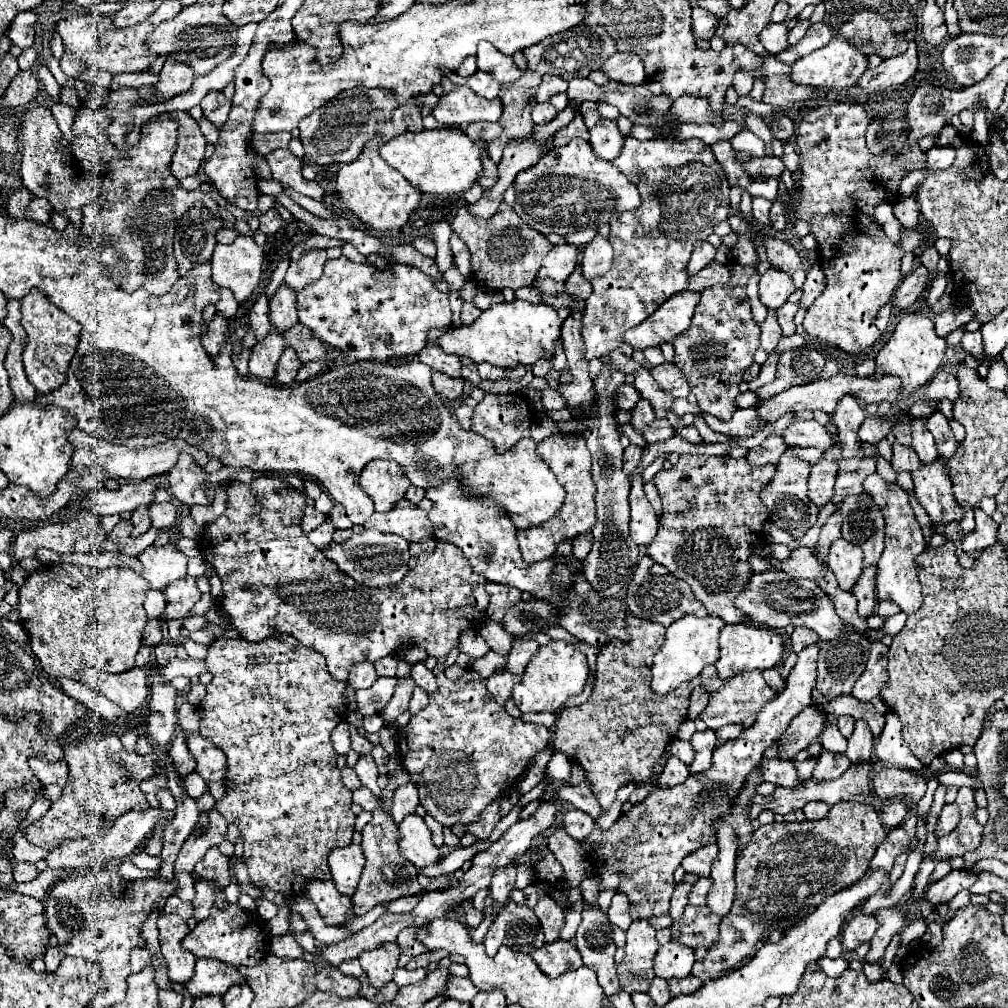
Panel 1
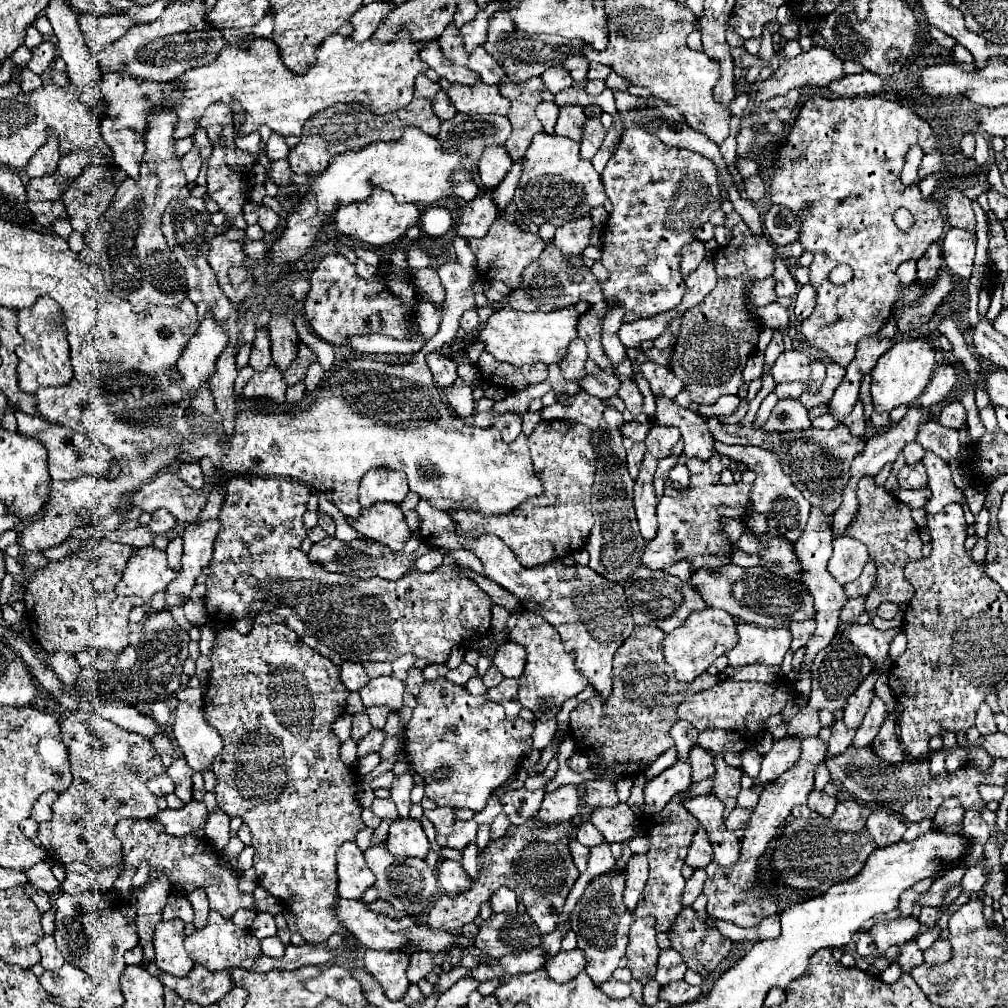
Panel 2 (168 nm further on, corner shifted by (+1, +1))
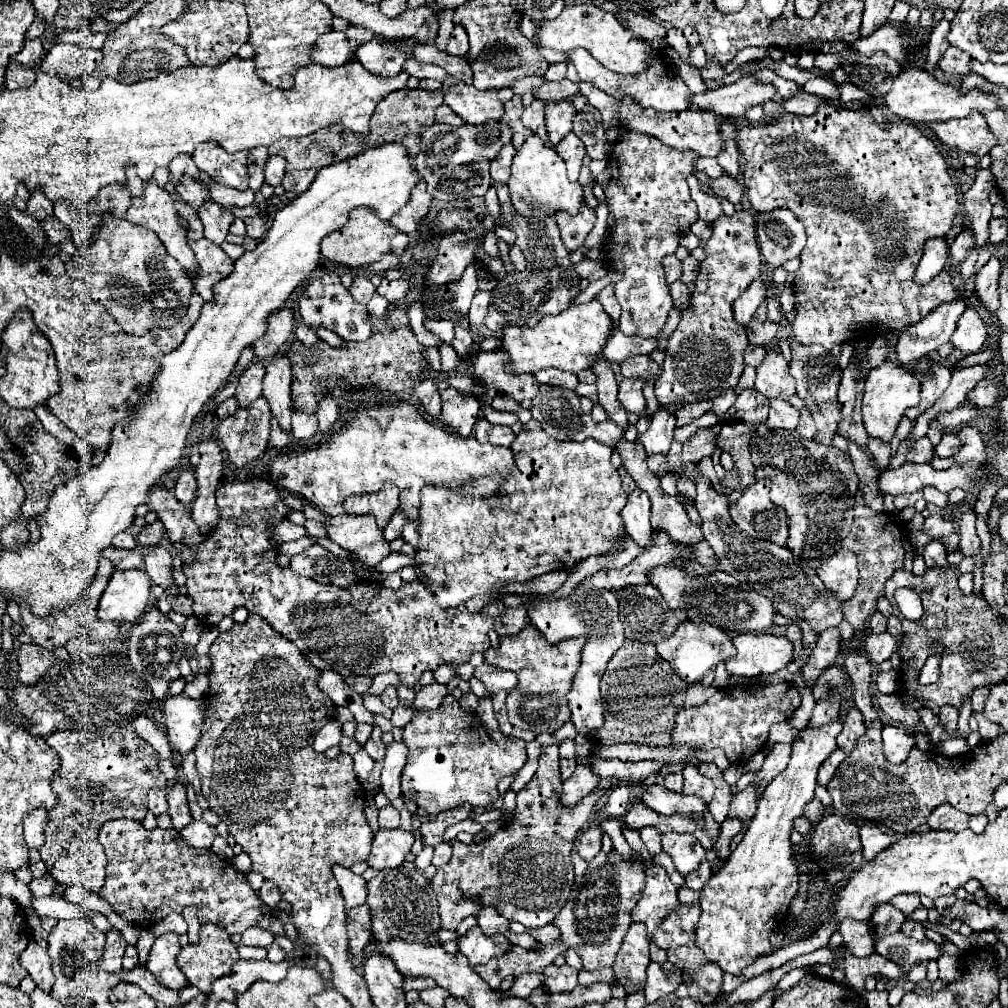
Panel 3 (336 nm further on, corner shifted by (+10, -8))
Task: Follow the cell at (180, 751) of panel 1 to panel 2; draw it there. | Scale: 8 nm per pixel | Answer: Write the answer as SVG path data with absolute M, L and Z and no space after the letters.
M176 758L174 764L166 770L166 774L172 778L172 782L174 782L174 786L176 786L174 794L176 794L184 804L188 804L188 802L192 800L192 774L194 774L194 770L186 764L184 758Z

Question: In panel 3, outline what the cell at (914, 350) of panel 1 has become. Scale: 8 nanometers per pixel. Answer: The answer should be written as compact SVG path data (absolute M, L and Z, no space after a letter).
M885 361L883 365L871 369L867 379L865 379L863 409L861 409L863 425L865 425L867 435L869 437L879 437L883 441L891 441L905 409L919 403L919 391L921 391L921 383L917 381L917 377L911 371L897 365L897 363Z

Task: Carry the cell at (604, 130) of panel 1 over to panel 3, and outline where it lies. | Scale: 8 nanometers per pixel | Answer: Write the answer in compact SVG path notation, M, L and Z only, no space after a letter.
M569 133L565 135L565 139L557 145L555 149L567 163L567 175L571 181L577 181L579 171L581 171L581 161L585 157L585 145L581 143L581 139L577 139L577 135Z

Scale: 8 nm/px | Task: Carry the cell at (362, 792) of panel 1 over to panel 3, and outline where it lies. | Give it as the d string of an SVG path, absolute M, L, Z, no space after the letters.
M393 805L379 809L379 827L381 829L397 829L399 827L399 811Z

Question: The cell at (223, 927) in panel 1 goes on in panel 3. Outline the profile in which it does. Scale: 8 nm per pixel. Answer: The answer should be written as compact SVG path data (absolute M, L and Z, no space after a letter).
M205 923L201 925L199 941L195 945L185 945L177 961L189 983L199 987L201 993L209 993L217 977L231 973L231 967L239 961L239 951L223 927Z

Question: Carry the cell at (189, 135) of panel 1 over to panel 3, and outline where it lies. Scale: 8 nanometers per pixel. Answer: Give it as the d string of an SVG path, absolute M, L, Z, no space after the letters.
M183 175L183 177L181 177L181 181L175 185L175 191L177 191L177 195L179 195L183 201L189 203L189 207L191 207L193 211L197 211L199 205L205 203L205 199L211 199L211 197L209 197L209 191L207 191L197 179L191 179L189 175Z

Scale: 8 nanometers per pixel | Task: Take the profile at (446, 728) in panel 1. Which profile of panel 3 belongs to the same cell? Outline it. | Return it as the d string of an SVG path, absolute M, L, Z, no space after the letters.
M447 695L435 711L415 711L413 719L403 727L403 743L409 755L401 775L401 791L429 815L463 803L469 803L473 809L487 807L499 797L499 779L517 773L525 765L523 739L507 737L507 743L499 745L479 717L463 711L453 695Z

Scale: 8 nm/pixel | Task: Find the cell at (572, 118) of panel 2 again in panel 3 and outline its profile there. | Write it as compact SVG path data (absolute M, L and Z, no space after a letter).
M557 101L547 105L545 109L545 119L547 119L547 133L549 133L549 143L553 147L559 145L559 141L571 131L575 107L571 101Z

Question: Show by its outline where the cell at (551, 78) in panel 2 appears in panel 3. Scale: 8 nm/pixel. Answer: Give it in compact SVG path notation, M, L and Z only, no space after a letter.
M553 63L553 65L549 65L545 79L547 81L561 81L561 79L565 79L565 71L567 71L565 63Z

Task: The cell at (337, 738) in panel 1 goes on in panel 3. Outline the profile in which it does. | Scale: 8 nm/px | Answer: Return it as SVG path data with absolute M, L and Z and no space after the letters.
M331 719L325 727L321 727L321 731L315 735L315 741L313 741L313 747L317 751L325 751L333 745L339 743L339 739L343 737L341 733L341 723L337 719Z

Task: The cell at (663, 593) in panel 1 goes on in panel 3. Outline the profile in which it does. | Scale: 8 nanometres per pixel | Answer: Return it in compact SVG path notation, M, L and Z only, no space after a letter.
M647 583L647 585L635 585L635 587L627 587L627 595L617 595L619 607L621 607L621 623L625 627L625 637L629 639L637 639L641 643L659 643L663 639L667 639L677 627L679 623L687 621L685 611L681 609L671 609L665 599L659 595L657 587Z

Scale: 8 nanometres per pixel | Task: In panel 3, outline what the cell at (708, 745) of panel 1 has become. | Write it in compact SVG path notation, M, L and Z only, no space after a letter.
M691 763L685 765L683 779L685 779L685 783L683 783L683 793L685 795L699 795L701 799L705 799L705 803L709 803L713 799L715 783L709 777L701 775L697 765L691 765Z

